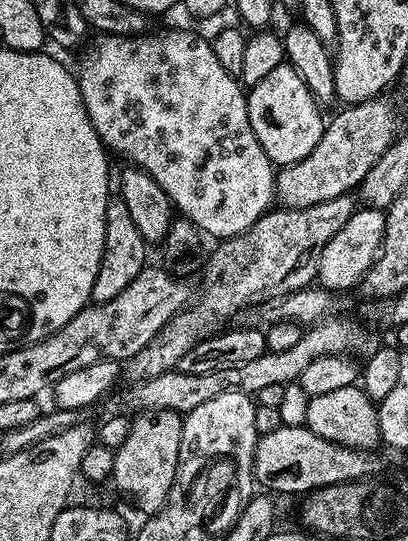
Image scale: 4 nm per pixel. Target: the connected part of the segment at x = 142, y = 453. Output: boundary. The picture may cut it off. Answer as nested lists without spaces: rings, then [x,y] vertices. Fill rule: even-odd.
[[[143,411],[130,419],[128,437],[114,451],[115,483],[140,510],[159,511],[166,503],[168,493],[178,472],[178,454],[182,436],[183,416],[177,411]]]

